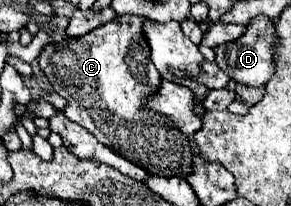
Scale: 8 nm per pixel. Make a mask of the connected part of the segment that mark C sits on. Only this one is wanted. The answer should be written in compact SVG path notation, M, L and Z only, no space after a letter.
M115 19L83 37L51 43L37 61L53 91L67 101L63 113L69 121L85 127L97 141L151 175L187 177L193 169L189 137L165 115L145 105L145 99L159 91L161 75L151 63L145 37L141 37L141 21L147 19Z

